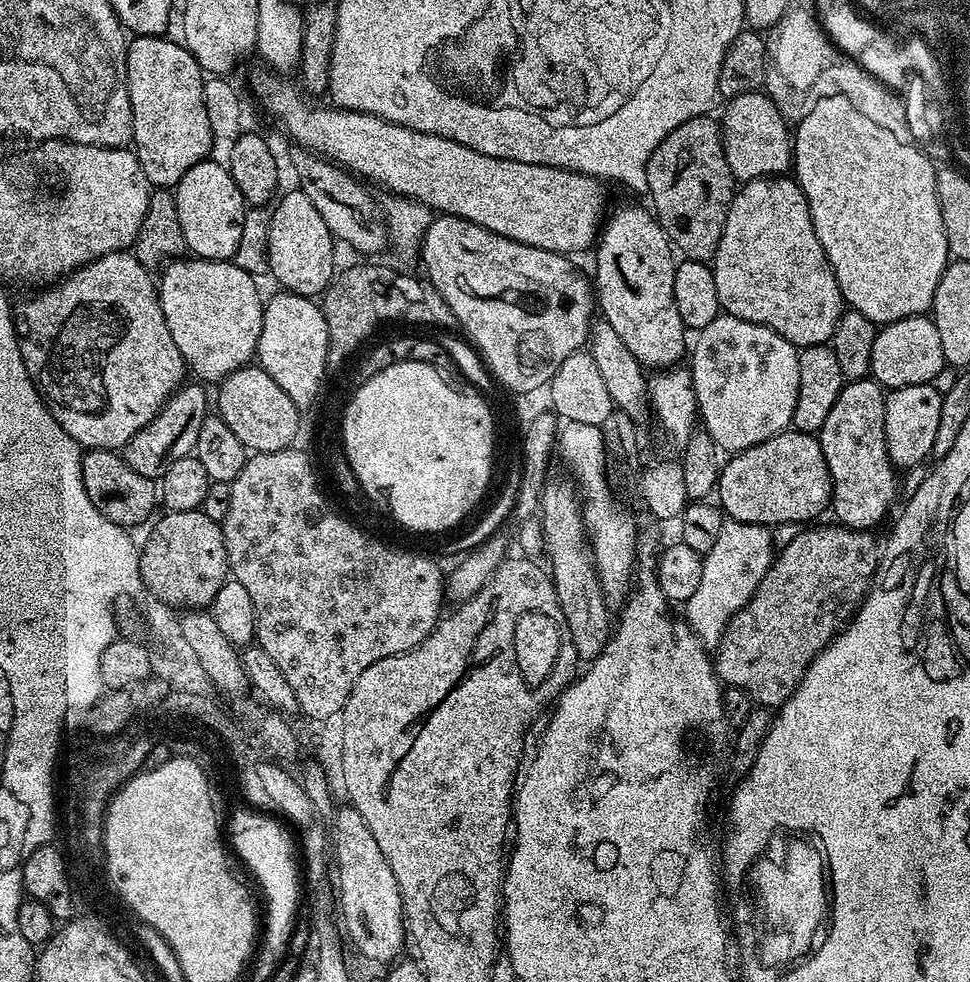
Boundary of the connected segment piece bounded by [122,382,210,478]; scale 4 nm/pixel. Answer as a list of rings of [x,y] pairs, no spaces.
[[[185,383],[177,388],[162,406],[160,413],[124,445],[122,449],[124,460],[130,466],[134,466],[138,474],[160,478],[172,462],[183,456],[193,455],[198,442],[198,430],[205,418],[210,415],[210,396],[200,389],[203,387],[199,383],[191,383]]]

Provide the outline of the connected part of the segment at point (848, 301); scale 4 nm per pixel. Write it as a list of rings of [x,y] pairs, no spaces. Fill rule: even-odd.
[[[824,100],[824,104],[814,108],[794,128],[794,179],[806,194],[806,202],[810,206],[810,218],[814,222],[814,234],[818,234],[818,242],[822,242],[822,250],[834,270],[834,278],[838,282],[840,293],[844,296],[845,305],[851,311],[866,314],[866,318],[870,318],[877,326],[893,324],[902,318],[927,313],[932,306],[934,290],[938,290],[938,278],[950,262],[946,230],[942,226],[942,210],[938,206],[936,193],[938,168],[937,165],[932,165],[924,155],[925,153],[921,150],[900,148],[900,144],[896,144],[896,140],[892,140],[888,132],[880,132],[876,124],[868,124],[864,116],[856,116],[856,112],[852,112],[852,108],[844,104],[844,100]]]

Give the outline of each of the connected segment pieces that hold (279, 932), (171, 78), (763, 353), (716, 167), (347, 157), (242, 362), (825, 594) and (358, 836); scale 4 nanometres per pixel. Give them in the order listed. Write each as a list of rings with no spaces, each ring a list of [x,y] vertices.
[[[256,814],[256,828],[252,828],[252,836],[256,836],[256,848],[248,848],[239,858],[243,866],[256,875],[260,888],[264,891],[264,900],[268,903],[268,925],[262,928],[262,934],[268,937],[268,952],[264,956],[276,956],[276,948],[284,944],[284,936],[292,936],[292,930],[297,923],[296,907],[300,904],[300,888],[302,892],[301,869],[292,872],[292,863],[298,860],[298,848],[292,845],[285,825],[276,818],[265,818]]]
[[[163,36],[128,40],[126,82],[130,90],[132,142],[149,185],[171,189],[200,160],[209,159],[214,144],[203,102],[206,73],[183,43]]]
[[[727,314],[716,316],[710,326],[699,329],[695,336],[696,345],[693,348],[691,345],[690,348],[690,371],[698,416],[702,421],[703,431],[714,438],[714,442],[724,453],[735,454],[750,446],[758,446],[758,442],[774,438],[791,425],[794,406],[798,402],[800,353],[796,345],[766,326]]]
[[[709,114],[690,118],[690,122],[682,122],[678,130],[670,130],[670,134],[662,138],[654,154],[650,154],[650,162],[646,166],[647,195],[652,196],[650,208],[663,226],[673,249],[681,257],[705,262],[711,261],[718,250],[718,242],[726,226],[726,214],[732,205],[733,196],[738,191],[738,182],[732,176],[730,162],[726,162],[722,124],[714,117],[715,115]]]
[[[263,71],[253,78],[252,88],[256,91],[257,98],[264,103],[265,110],[296,139],[295,143],[299,147],[307,148],[317,156],[327,157],[349,173],[365,181],[373,180],[374,183],[389,188],[389,193],[420,200],[437,213],[461,216],[463,220],[488,228],[494,234],[502,234],[506,238],[538,246],[542,250],[573,254],[572,252],[580,252],[583,248],[591,249],[597,243],[598,233],[606,219],[605,185],[597,177],[587,176],[585,172],[573,172],[571,168],[494,158],[487,151],[470,150],[470,146],[462,146],[462,142],[454,142],[438,134],[419,132],[401,124],[391,124],[374,114],[313,102],[302,95],[296,84],[287,84],[284,81],[287,79],[271,71]]]
[[[177,258],[163,269],[158,291],[170,338],[197,381],[219,382],[234,370],[249,367],[262,334],[265,301],[256,289],[257,277],[231,260]]]
[[[831,523],[821,528],[805,527],[800,530],[805,532],[798,533],[781,552],[779,549],[775,553],[770,570],[766,570],[746,606],[734,614],[714,650],[716,675],[721,681],[728,688],[741,688],[752,702],[769,710],[779,709],[794,694],[808,664],[836,637],[842,625],[856,615],[856,609],[872,587],[878,563],[878,540],[876,544],[871,531]]]
[[[351,806],[343,807],[335,809],[335,816],[330,823],[338,910],[344,914],[342,924],[348,930],[350,944],[352,939],[353,946],[366,959],[377,960],[383,966],[388,966],[403,953],[400,951],[404,948],[404,940],[406,944],[404,903],[398,890],[398,878],[394,878],[394,870],[390,870],[390,862],[386,862],[386,854],[382,854],[374,834],[370,834],[370,826],[362,822],[362,814],[358,814],[358,810]]]

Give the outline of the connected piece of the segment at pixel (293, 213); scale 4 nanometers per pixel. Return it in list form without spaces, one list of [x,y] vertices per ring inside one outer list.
[[[299,190],[281,195],[271,209],[270,242],[268,243],[268,272],[285,292],[316,298],[332,283],[332,231],[322,222],[322,214]]]

